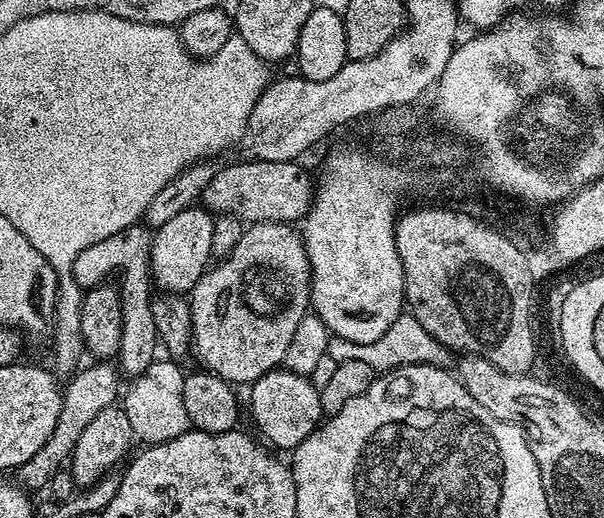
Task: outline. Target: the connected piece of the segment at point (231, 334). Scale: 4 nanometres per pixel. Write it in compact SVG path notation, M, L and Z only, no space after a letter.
M252 223L250 227L244 231L241 242L237 242L237 246L233 246L229 258L224 259L210 270L203 273L194 288L189 293L189 303L191 305L191 338L193 341L193 352L196 352L204 364L215 375L223 377L224 380L232 385L244 386L250 385L252 382L261 379L267 372L276 371L286 361L287 351L289 350L289 342L293 342L293 334L297 334L297 326L301 326L301 318L308 315L311 308L311 270L307 262L307 250L303 247L303 242L298 231L294 232L291 224L266 224Z

